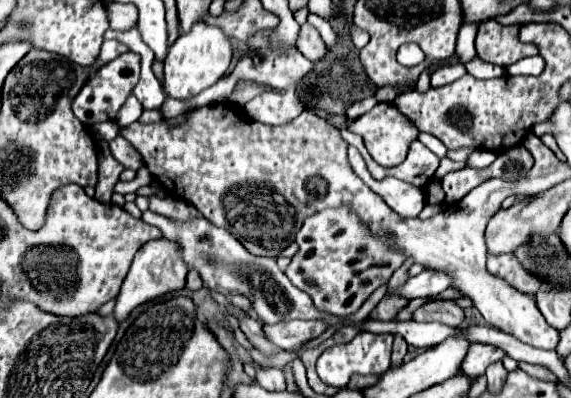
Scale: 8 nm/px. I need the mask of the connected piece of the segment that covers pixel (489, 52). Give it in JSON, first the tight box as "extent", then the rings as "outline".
{"extent":[475,20,539,68],"outline":[[[497,20],[479,22],[475,38],[477,56],[485,62],[507,68],[513,62],[521,60],[523,56],[539,54],[537,46],[519,40],[519,28],[521,28],[519,24],[503,26]]]}

